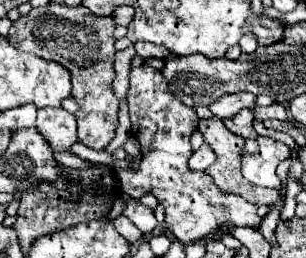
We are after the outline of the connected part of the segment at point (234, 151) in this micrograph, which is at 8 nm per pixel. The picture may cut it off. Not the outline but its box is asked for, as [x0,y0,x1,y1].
[198,117,280,207]

